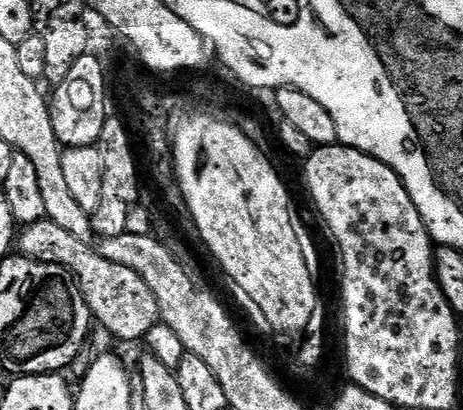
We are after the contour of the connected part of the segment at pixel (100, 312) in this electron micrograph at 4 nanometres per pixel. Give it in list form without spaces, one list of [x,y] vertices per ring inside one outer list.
[[[46,217],[19,232],[18,251],[26,259],[67,267],[75,277],[76,284],[80,286],[80,292],[93,320],[99,326],[101,323],[116,339],[125,339],[128,343],[135,339],[143,340],[150,333],[150,329],[154,329],[154,325],[161,322],[158,301],[150,285],[146,285],[146,281],[142,281],[138,273],[134,273],[134,269],[126,269],[126,265],[114,265],[114,261],[106,261],[92,243],[78,241],[78,237],[66,233],[66,229],[54,225],[54,221]]]

